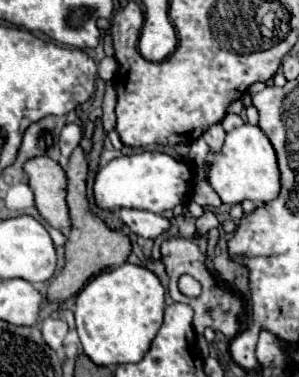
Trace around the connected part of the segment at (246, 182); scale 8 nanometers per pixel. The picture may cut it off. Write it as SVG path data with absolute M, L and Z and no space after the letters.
M246 122L244 126L234 128L232 132L228 132L220 154L204 152L204 140L198 138L196 142L192 142L190 160L196 168L196 178L206 178L210 182L210 186L218 192L218 196L222 198L224 204L234 206L234 204L242 204L244 200L252 200L256 204L266 204L266 202L274 200L280 194L280 168L276 164L276 150L274 150L274 146L270 144L268 136L264 134L264 130L260 126L252 126L252 124Z

